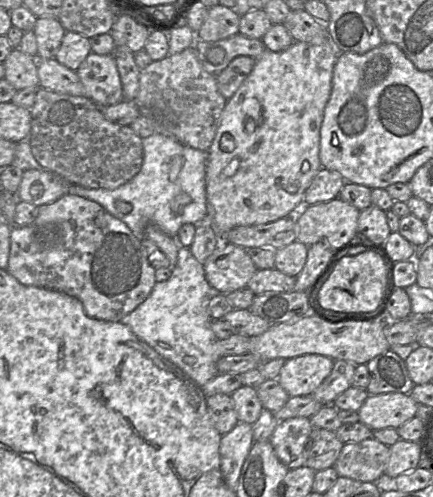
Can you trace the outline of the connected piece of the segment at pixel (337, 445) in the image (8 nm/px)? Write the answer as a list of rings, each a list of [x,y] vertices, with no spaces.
[[[314,428],[305,450],[304,466],[315,471],[333,467],[343,445],[335,431]]]

